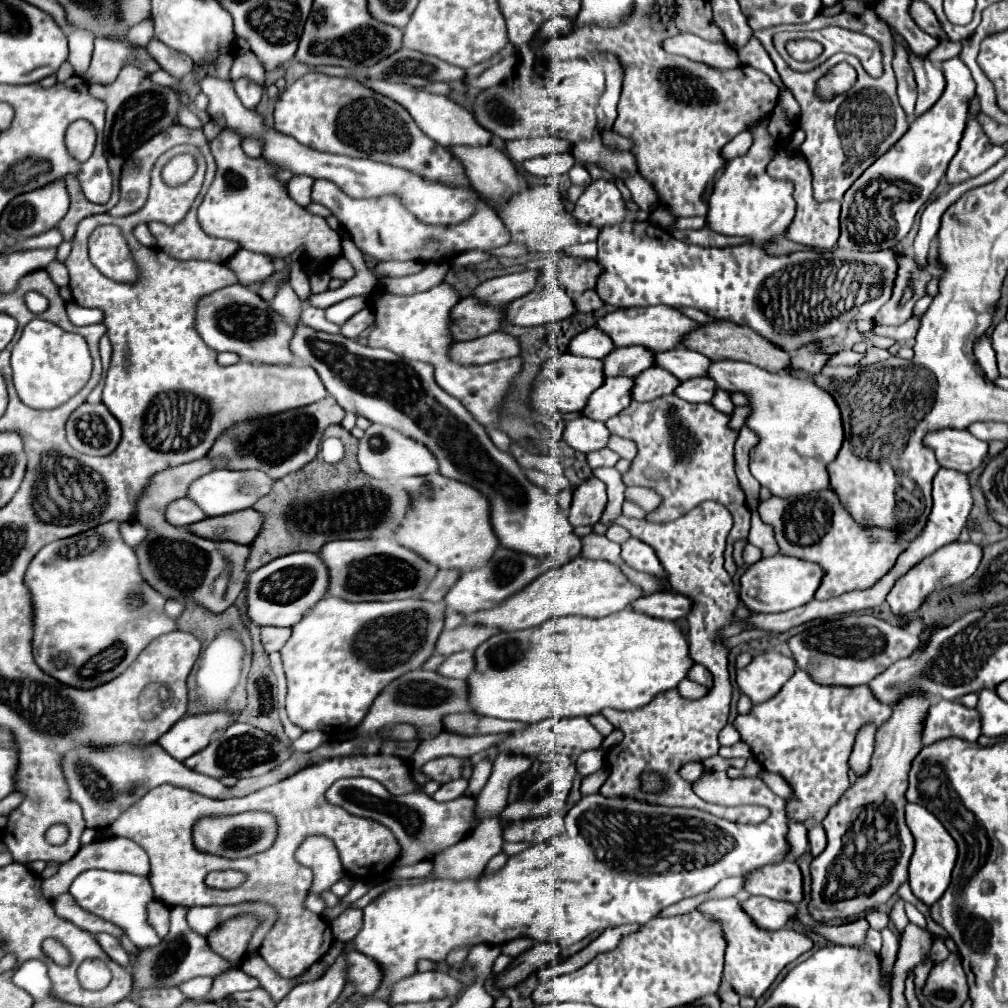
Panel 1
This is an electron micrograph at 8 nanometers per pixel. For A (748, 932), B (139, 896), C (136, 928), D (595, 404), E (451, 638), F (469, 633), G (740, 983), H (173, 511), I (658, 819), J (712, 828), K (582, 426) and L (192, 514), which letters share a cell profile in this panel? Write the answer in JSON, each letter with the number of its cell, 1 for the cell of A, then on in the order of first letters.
{"A":1,"B":2,"C":2,"D":3,"E":4,"F":4,"G":1,"H":5,"I":6,"J":6,"K":7,"L":5}

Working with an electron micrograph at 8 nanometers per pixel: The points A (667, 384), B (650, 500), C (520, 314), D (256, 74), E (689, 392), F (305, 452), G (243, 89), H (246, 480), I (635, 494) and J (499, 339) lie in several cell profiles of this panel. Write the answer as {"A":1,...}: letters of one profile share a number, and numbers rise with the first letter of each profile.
{"A":1,"B":2,"C":3,"D":4,"E":5,"F":6,"G":7,"H":8,"I":2,"J":9}

